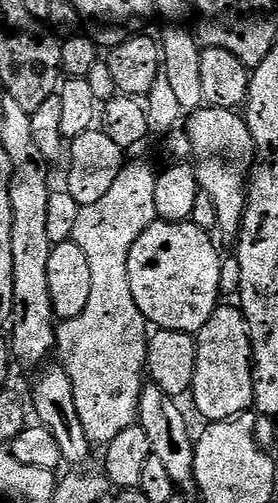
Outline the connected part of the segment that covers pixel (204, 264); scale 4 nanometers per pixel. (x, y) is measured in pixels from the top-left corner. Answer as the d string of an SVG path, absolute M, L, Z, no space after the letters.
M156 219L133 242L133 250L129 254L129 282L133 290L133 298L147 319L148 325L164 332L190 332L198 334L201 326L209 322L213 310L219 307L219 287L223 284L223 260L211 241L212 233L205 228L199 228L193 222L169 222Z

